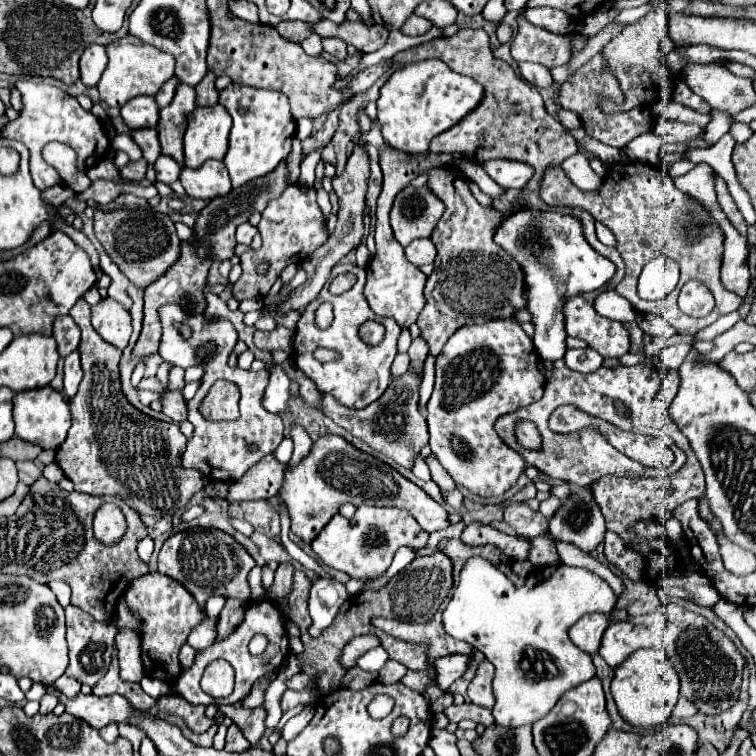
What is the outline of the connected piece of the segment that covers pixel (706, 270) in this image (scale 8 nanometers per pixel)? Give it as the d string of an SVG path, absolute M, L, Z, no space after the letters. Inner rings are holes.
M630 162L630 164L616 164L610 168L606 182L618 182L618 184L602 184L596 192L582 192L578 190L564 174L562 168L550 168L542 180L540 196L550 206L578 206L588 210L596 220L606 224L614 236L616 236L616 250L620 252L624 264L626 264L626 276L616 286L616 292L622 294L632 302L632 306L638 312L652 312L662 316L678 334L696 334L702 328L716 322L720 316L738 310L742 304L742 298L734 292L726 290L720 282L720 260L722 260L722 232L720 228L706 216L706 210L696 204L696 200L690 200L684 192L680 192L669 174L654 166ZM656 256L670 256L680 266L680 282L674 288L672 294L668 294L662 302L638 302L634 298L636 282L640 276L642 266L656 258ZM688 280L700 280L706 286L710 286L710 292L716 298L714 312L710 312L706 318L690 318L678 310L678 292Z

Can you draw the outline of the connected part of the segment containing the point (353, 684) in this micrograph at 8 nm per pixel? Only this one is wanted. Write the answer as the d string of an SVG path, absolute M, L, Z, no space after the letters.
M355 666L348 670L339 687L346 687L352 690L361 690L370 685L370 683L375 682L377 678L377 672L367 672L361 670L358 666Z

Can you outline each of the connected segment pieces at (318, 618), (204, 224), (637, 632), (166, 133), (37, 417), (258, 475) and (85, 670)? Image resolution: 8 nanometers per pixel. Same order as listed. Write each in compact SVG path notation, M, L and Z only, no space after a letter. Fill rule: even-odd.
M318 578L312 584L310 590L310 616L312 616L312 628L310 634L318 636L338 614L338 608L342 606L342 602L348 598L348 592L344 588L344 584L340 582L332 582L326 578Z
M280 162L278 168L274 168L270 174L258 178L258 180L250 180L250 184L240 186L238 190L230 190L226 196L222 198L214 198L208 202L208 206L198 214L196 220L196 238L212 252L212 256L220 258L220 260L230 260L234 256L234 230L238 224L248 222L252 212L262 212L262 208L266 208L268 200L278 198L286 188L290 180L290 172L286 162ZM208 242L214 242L212 246L208 246Z
M612 622L602 636L598 652L608 662L608 666L616 668L632 652L650 648L654 647L646 626L638 626L632 622Z
M178 82L174 100L160 110L158 138L162 154L174 158L184 168L184 132L188 126L188 116L196 108L196 92L192 86Z
M50 386L38 390L24 390L14 396L14 422L18 438L38 444L42 448L56 448L58 444L62 444L70 428L70 410L62 394Z
M274 454L264 456L254 468L250 468L250 472L246 472L240 480L234 480L238 486L236 490L234 490L234 482L230 484L228 502L232 496L236 496L232 502L274 498L282 486L284 470L286 470L286 464L278 462Z
M68 606L66 608L66 640L70 650L70 664L66 668L66 676L78 680L80 684L94 686L106 674L110 666L112 642L117 633L118 630L114 628L114 624L98 624L84 610L76 606Z

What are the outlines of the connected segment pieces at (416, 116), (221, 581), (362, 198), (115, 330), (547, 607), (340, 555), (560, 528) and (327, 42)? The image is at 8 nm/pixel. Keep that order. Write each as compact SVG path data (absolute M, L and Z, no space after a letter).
M422 60L402 66L380 88L378 122L382 138L400 152L424 154L430 140L462 120L470 108L478 106L478 100L482 100L482 86L450 70L442 60Z
M190 528L170 536L158 554L158 572L178 580L204 608L208 596L222 594L228 598L250 598L248 572L254 566L250 554L228 534L216 528Z
M358 144L358 146L354 146L354 152L346 162L344 172L340 176L336 176L334 182L332 182L332 188L336 190L338 204L340 204L336 230L328 238L326 244L322 244L312 256L308 256L304 260L302 268L308 272L308 280L302 286L298 286L296 290L292 290L288 302L280 310L298 310L298 308L304 308L308 302L312 302L314 298L318 298L320 290L324 288L324 284L330 278L330 270L334 268L334 264L338 264L342 260L342 256L346 256L350 250L354 250L362 242L362 238L364 238L364 222L362 222L362 218L364 218L364 210L366 210L368 178L370 178L370 156L368 156L368 150L366 150L366 144Z
M104 298L96 306L92 306L92 326L108 344L120 350L128 346L128 338L132 334L130 312L126 312L120 302Z
M472 556L470 560L466 560L460 572L460 582L442 618L444 630L452 638L472 644L486 656L486 660L490 660L496 666L496 704L492 710L494 720L498 726L518 728L524 724L534 724L538 718L546 716L564 692L572 690L574 686L580 686L582 682L594 676L594 664L590 654L582 652L572 644L572 640L568 638L568 630L580 616L588 612L610 612L614 606L616 596L612 588L598 574L586 568L572 568L566 564L538 566L530 572L526 584L516 588L490 560L484 560L482 556Z
M358 506L352 518L334 516L330 524L312 542L314 554L330 568L342 570L352 578L374 578L388 570L394 552L400 546L412 546L416 550L424 548L428 532L424 532L418 522L400 508L378 508L378 506Z
M588 488L572 492L562 508L550 518L548 530L556 540L574 544L582 552L594 552L606 534L602 512Z
M324 38L322 40L324 44L324 50L332 56L336 56L338 60L346 60L348 58L348 52L346 52L346 42L342 42L340 38Z

